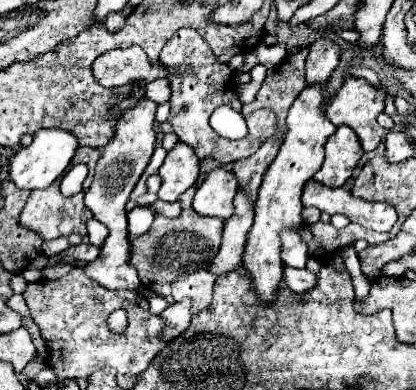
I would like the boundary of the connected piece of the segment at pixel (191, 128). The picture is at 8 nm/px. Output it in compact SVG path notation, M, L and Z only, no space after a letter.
M180 28L162 48L160 52L160 62L168 70L168 80L172 88L170 96L170 118L168 122L172 124L174 132L178 134L180 142L188 144L192 150L196 150L198 160L212 157L221 164L233 163L236 160L251 156L260 148L260 144L276 132L276 116L268 110L260 110L250 114L250 132L248 136L238 139L229 140L222 138L212 130L208 124L208 118L212 110L216 110L222 104L234 106L234 110L240 110L238 94L236 94L236 82L234 82L234 70L228 64L220 64L208 44L198 36L196 30L192 28Z

